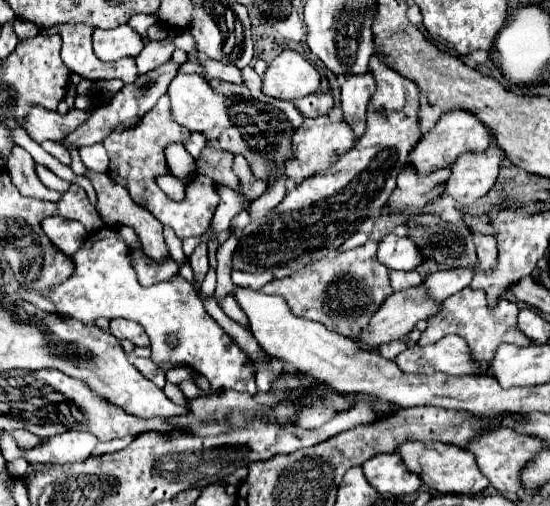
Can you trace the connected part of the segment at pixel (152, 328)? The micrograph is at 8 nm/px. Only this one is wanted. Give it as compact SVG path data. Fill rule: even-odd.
M101 227L87 233L85 243L71 255L75 263L73 275L57 289L51 289L47 297L57 305L57 313L77 319L81 323L93 323L99 317L131 319L137 321L151 339L153 361L187 363L191 369L211 381L213 391L239 391L255 393L255 365L237 347L237 343L207 315L197 291L181 275L169 281L141 287L137 283L135 269L131 265L131 249L115 227ZM167 335L177 335L177 345L169 349Z

